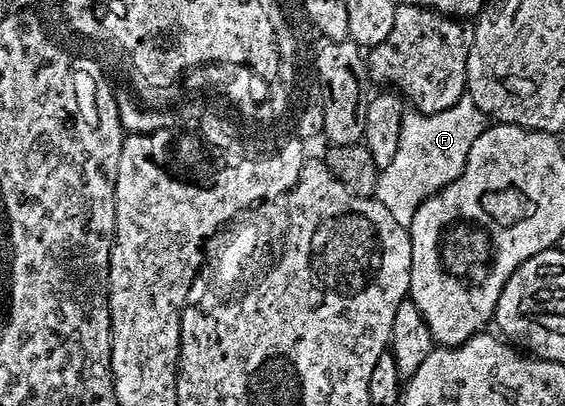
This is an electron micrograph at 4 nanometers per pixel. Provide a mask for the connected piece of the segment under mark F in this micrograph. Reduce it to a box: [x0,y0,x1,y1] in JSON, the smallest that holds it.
[374,97,484,228]

